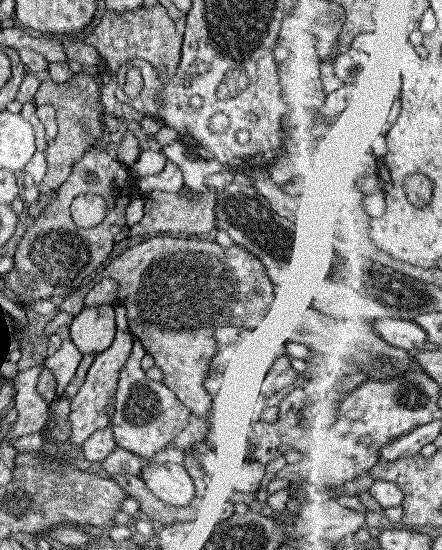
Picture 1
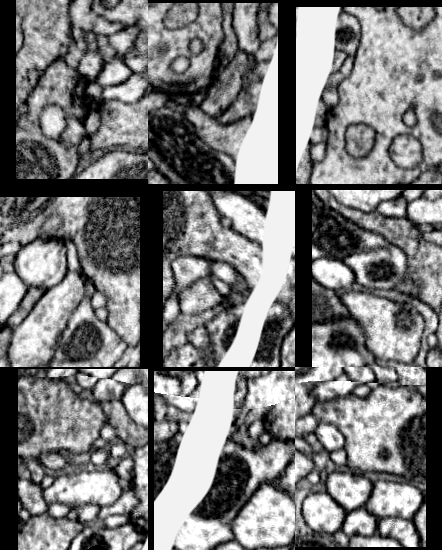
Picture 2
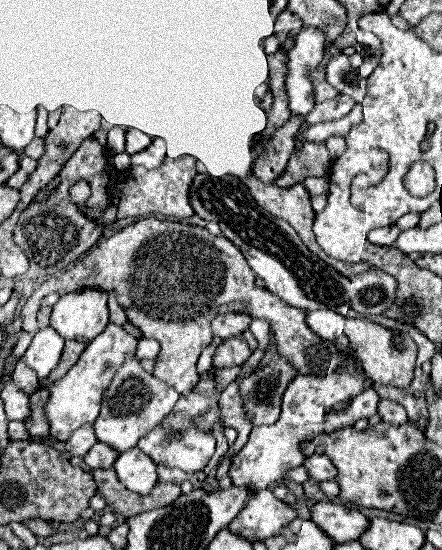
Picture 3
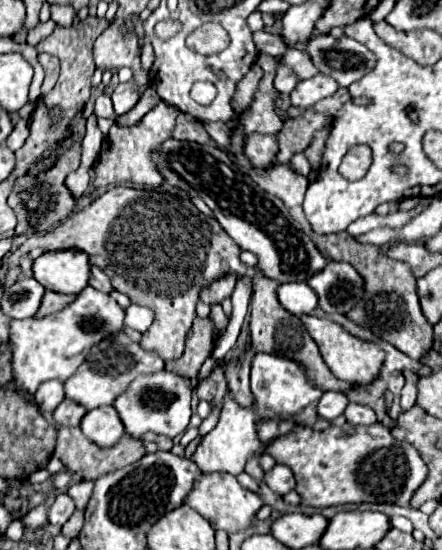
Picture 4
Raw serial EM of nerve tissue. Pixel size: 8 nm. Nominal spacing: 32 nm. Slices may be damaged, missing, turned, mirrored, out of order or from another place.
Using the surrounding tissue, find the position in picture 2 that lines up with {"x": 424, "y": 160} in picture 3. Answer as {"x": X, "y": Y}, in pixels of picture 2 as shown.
{"x": 409, "y": 134}

